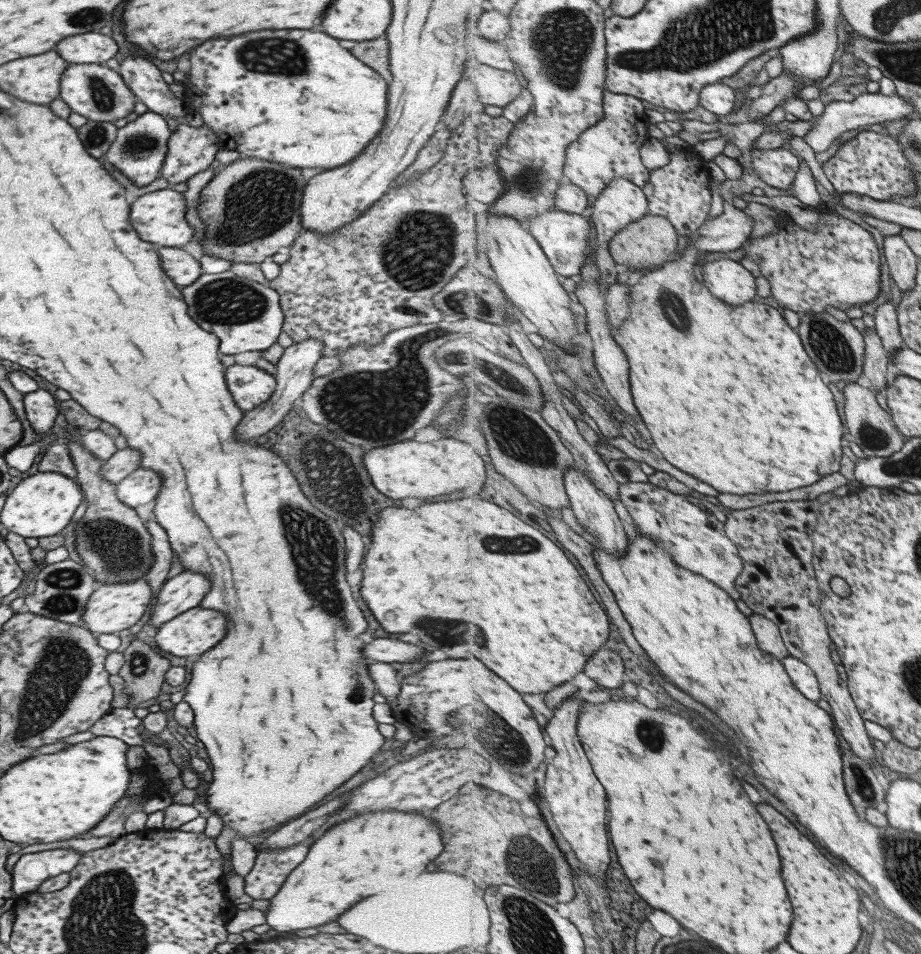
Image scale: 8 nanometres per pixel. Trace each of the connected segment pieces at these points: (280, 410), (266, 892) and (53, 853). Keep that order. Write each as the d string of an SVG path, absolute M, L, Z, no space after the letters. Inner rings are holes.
M306 338L302 341L292 343L283 349L277 364L275 364L277 372L275 372L274 377L276 385L273 394L270 394L270 397L259 406L243 413L242 419L238 422L237 429L234 430L236 438L252 440L265 434L285 420L287 412L291 410L292 402L300 398L301 393L309 388L311 381L315 378L313 377L312 370L315 362L322 356L322 348L323 345L319 339Z
M307 838L293 847L259 851L251 870L244 876L244 892L255 900L269 900L286 876L303 860L309 850Z
M43 850L23 854L13 864L10 872L13 895L32 893L47 878L68 873L83 854L71 850Z

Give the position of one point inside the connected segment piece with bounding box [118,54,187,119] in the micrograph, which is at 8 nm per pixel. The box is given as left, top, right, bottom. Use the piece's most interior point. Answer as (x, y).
(142, 78)

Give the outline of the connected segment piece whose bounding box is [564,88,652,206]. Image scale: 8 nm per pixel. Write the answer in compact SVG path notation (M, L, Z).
M606 88L604 93L604 119L587 129L578 141L567 149L565 178L580 186L594 206L601 193L616 178L627 178L637 186L645 186L651 171L644 165L641 147L650 139L645 106L640 98L617 94Z

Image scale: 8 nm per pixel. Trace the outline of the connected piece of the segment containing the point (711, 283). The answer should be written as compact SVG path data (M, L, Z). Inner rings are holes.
M719 259L702 265L704 282L710 292L729 305L745 305L755 301L757 280L740 262Z

